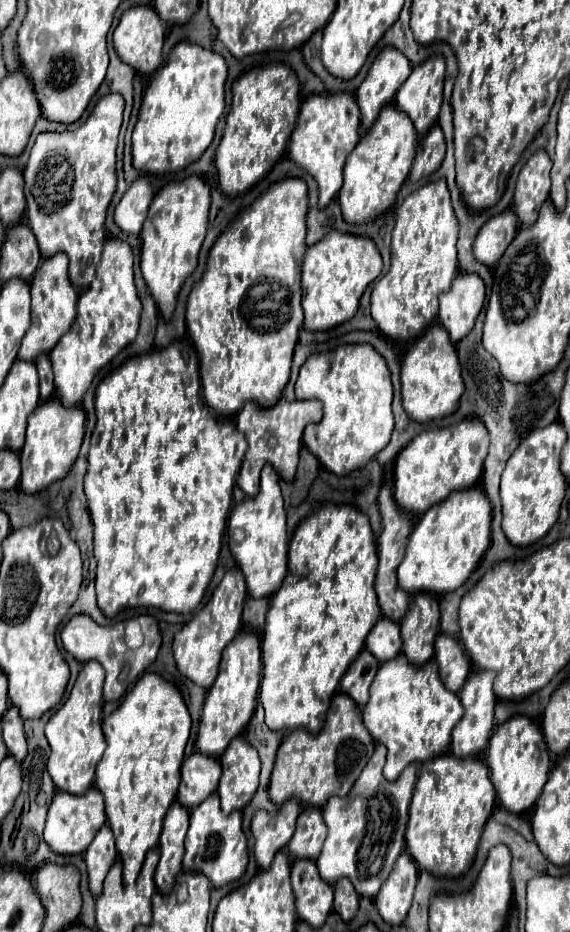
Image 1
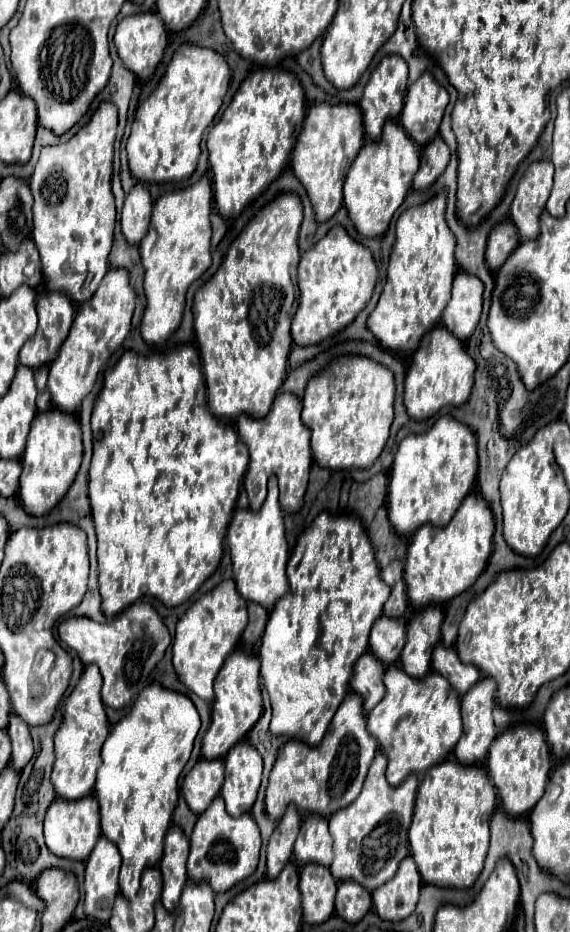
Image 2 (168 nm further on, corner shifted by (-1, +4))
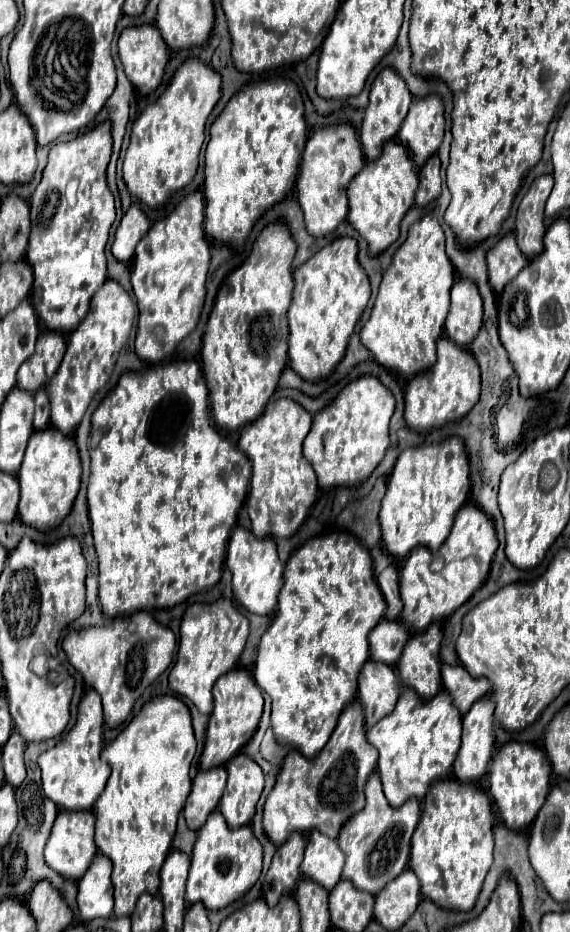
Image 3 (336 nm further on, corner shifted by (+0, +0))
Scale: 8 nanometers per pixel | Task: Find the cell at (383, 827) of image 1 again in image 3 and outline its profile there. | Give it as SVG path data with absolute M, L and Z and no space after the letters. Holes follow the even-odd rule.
M376 773L370 775L366 783L366 807L356 813L340 831L338 845L346 855L346 865L342 877L352 881L356 889L368 893L380 893L392 879L396 879L408 865L410 839L420 821L418 799L408 799L402 807L394 809L388 805L382 793L382 781Z

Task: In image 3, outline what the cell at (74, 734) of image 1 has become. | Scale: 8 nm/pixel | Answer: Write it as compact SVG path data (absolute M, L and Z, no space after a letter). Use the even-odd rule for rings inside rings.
M88 689L86 695L80 701L78 707L78 719L76 725L66 733L58 745L44 751L38 757L38 765L42 769L42 789L48 799L52 799L60 809L74 809L74 811L90 811L96 803L96 797L104 791L104 785L108 781L108 769L106 763L100 761L102 751L102 701L100 695L94 689Z

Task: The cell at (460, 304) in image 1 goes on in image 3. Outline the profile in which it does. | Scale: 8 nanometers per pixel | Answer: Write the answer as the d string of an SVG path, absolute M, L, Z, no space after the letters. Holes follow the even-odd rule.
M458 279L452 285L452 307L446 317L448 339L468 347L482 325L482 297L470 279Z

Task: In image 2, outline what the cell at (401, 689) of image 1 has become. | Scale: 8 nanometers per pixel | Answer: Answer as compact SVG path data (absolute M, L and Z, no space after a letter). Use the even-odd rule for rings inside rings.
M389 667L385 671L385 687L387 695L367 715L367 729L379 741L389 759L389 785L397 787L409 775L409 771L421 773L449 755L463 729L459 697L453 693L453 701L447 701L453 687L439 673L427 673L425 677L415 679L399 667Z

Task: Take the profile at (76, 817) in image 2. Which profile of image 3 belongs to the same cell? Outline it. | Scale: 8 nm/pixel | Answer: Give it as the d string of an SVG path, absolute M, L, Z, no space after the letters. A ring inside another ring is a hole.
M60 811L52 835L44 849L44 859L50 869L60 873L64 879L80 879L88 871L88 865L92 863L92 857L96 855L96 843L94 843L94 813L92 811Z

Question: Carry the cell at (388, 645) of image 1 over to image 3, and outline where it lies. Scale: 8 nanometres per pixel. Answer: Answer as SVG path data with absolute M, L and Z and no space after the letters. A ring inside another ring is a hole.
M382 619L370 631L370 655L374 661L394 667L406 641L408 641L408 629L400 621Z

